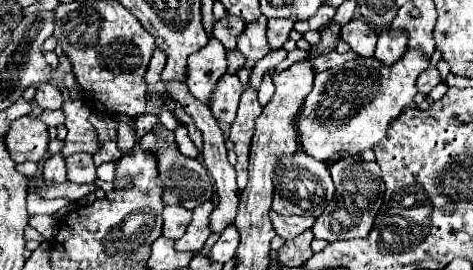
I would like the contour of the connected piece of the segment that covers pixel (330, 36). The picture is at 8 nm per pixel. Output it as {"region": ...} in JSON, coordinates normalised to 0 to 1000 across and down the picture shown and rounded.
{"region":[[[700,96],[696,111],[679,119],[679,163],[670,178],[658,178],[662,207],[674,207],[674,200],[687,200],[687,193],[704,185],[712,148],[717,148],[717,96]]]}

